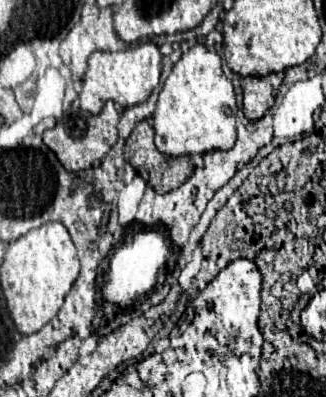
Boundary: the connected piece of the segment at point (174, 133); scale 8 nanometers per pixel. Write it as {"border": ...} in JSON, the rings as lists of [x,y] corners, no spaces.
{"border":[[[197,44],[173,66],[169,78],[159,92],[157,108],[153,112],[155,146],[165,156],[195,156],[213,150],[231,150],[237,140],[235,130],[235,92],[233,84],[221,70],[217,52]]]}

